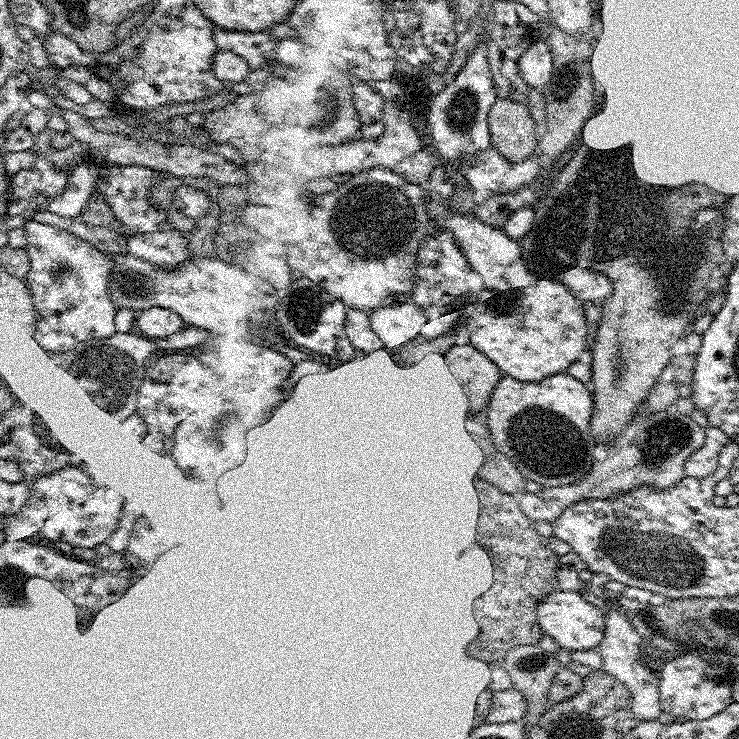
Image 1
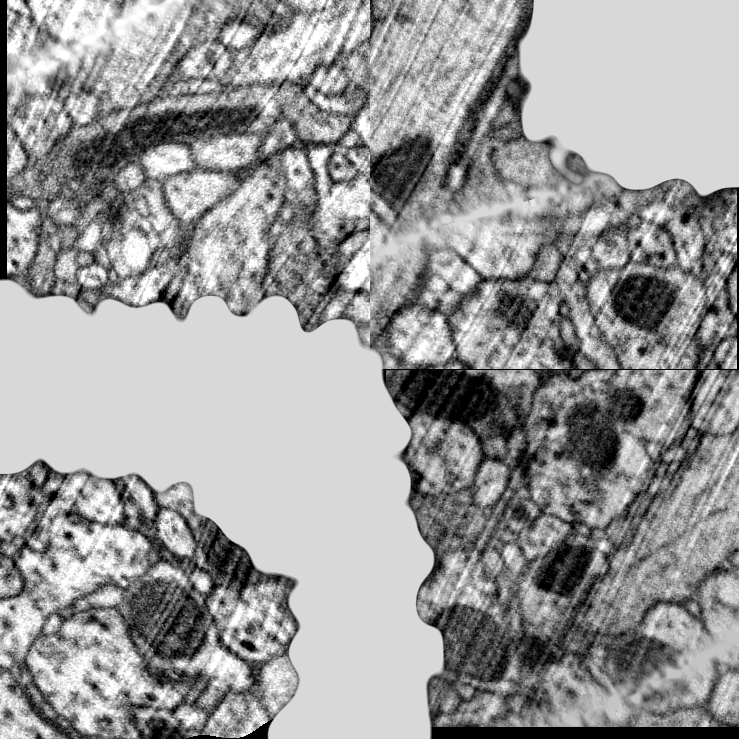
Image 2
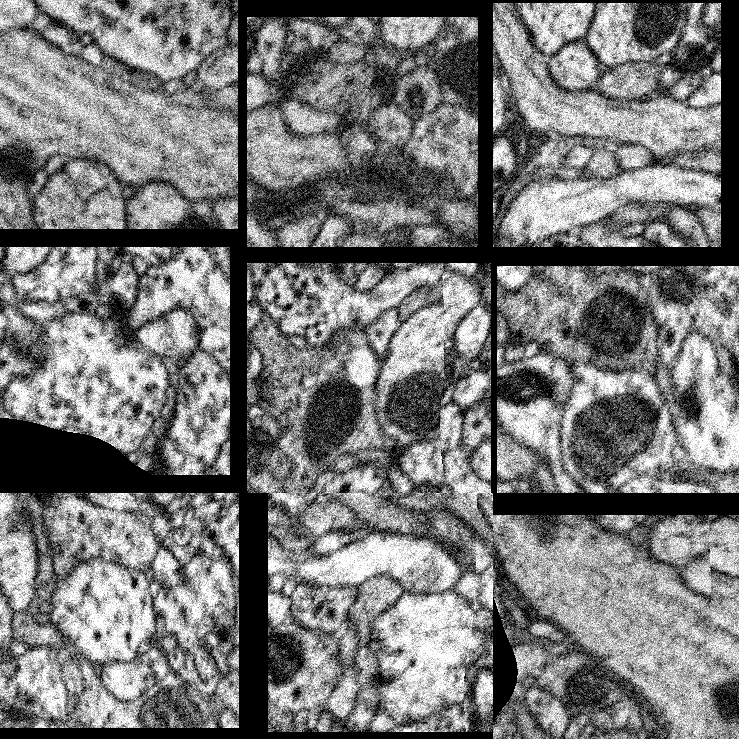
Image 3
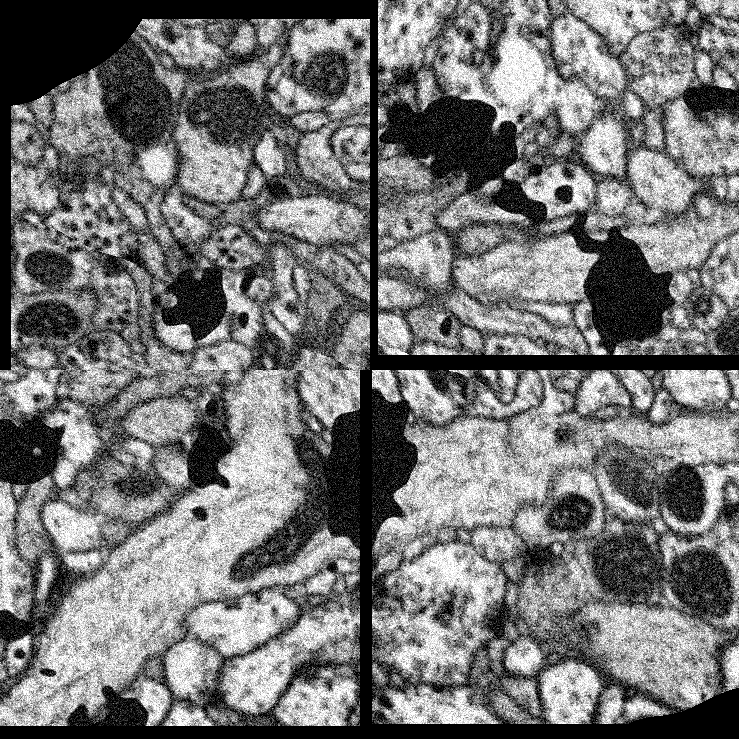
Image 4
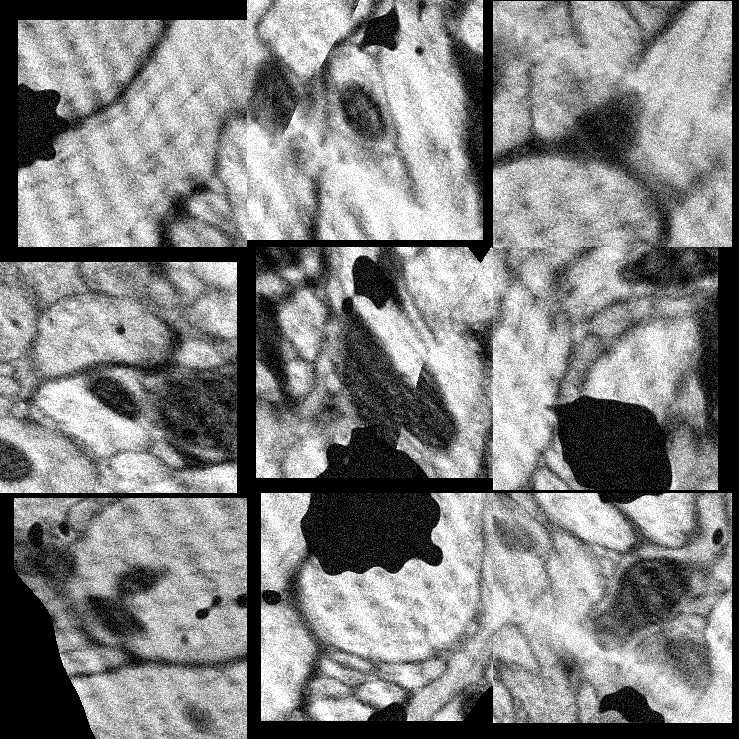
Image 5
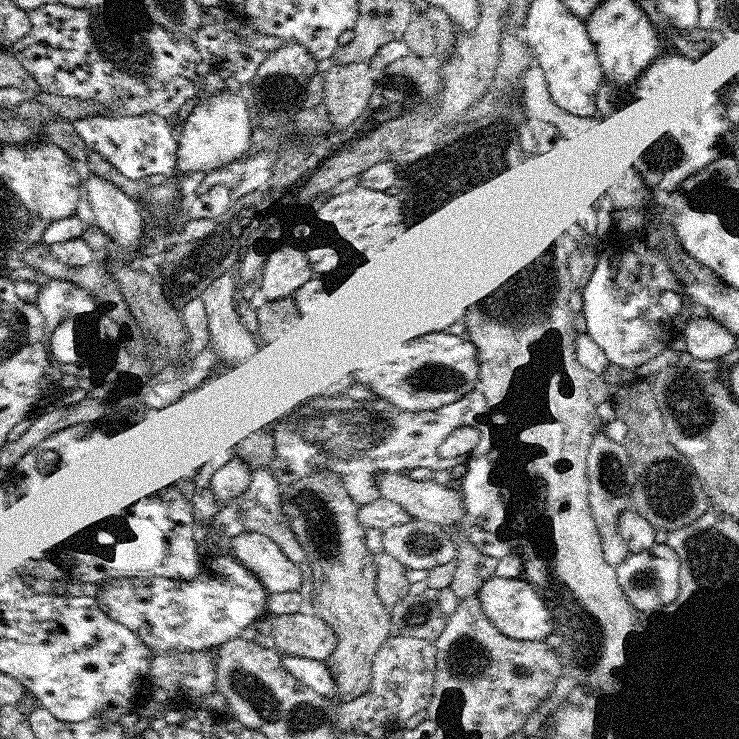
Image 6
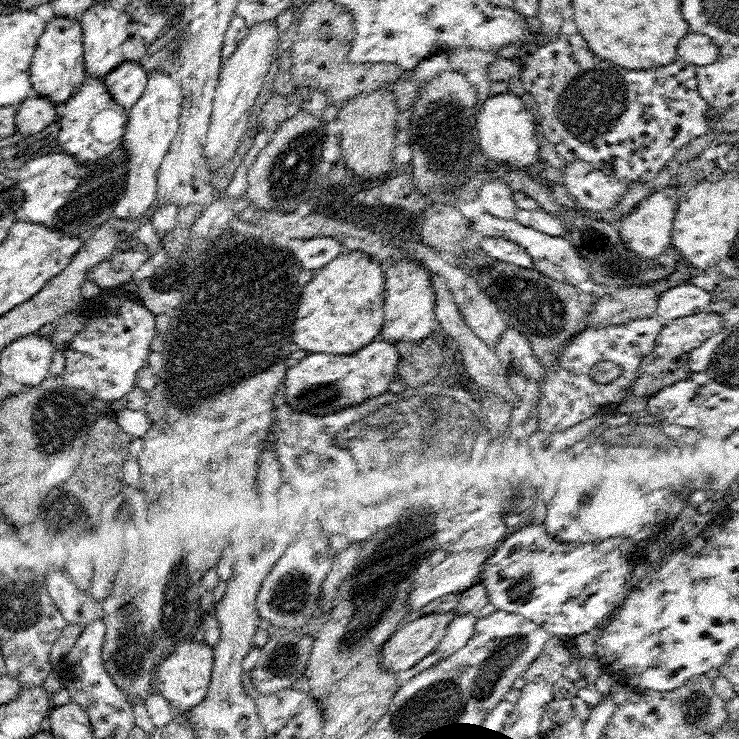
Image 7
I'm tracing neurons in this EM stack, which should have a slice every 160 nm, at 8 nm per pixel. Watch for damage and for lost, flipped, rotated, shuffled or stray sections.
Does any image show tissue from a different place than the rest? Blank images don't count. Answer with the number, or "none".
5

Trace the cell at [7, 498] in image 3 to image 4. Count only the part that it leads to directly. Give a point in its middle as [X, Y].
[513, 88]

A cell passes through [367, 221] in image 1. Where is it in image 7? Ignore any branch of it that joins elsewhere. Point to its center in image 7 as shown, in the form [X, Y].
[505, 128]

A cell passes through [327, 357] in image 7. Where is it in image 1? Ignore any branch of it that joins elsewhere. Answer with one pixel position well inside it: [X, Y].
[543, 428]

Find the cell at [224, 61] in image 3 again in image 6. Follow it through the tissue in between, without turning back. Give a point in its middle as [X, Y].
[589, 354]

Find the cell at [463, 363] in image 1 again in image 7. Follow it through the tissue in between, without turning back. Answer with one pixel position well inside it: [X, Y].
[409, 300]

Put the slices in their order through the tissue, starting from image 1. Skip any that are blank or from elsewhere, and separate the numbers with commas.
1, 2, 3, 4, 6, 7

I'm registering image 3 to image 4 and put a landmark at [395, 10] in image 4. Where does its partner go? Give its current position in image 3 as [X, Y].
[104, 372]

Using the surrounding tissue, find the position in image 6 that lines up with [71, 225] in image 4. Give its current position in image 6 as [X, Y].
[57, 36]

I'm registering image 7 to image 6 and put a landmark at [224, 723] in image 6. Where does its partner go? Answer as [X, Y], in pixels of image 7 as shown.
[524, 691]

